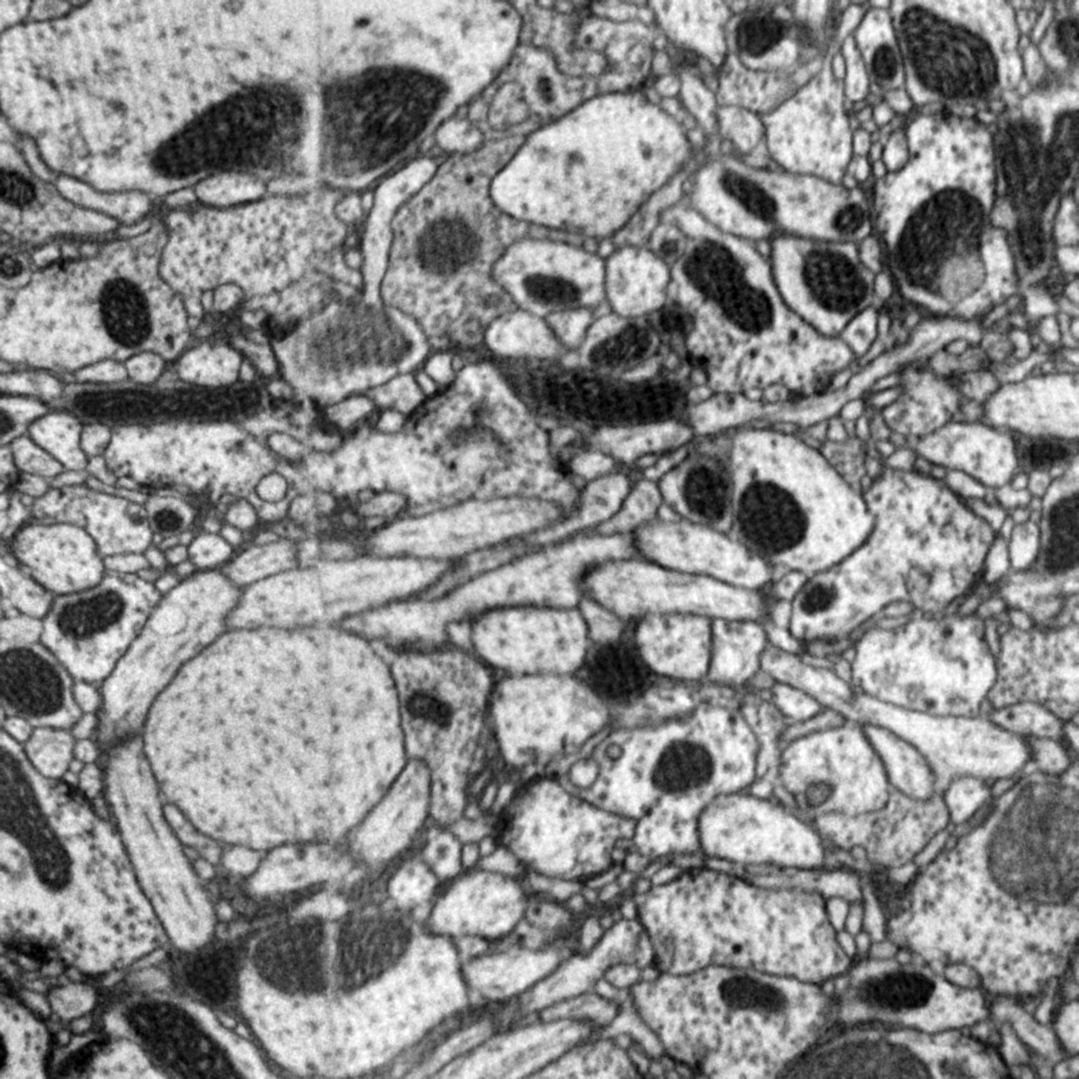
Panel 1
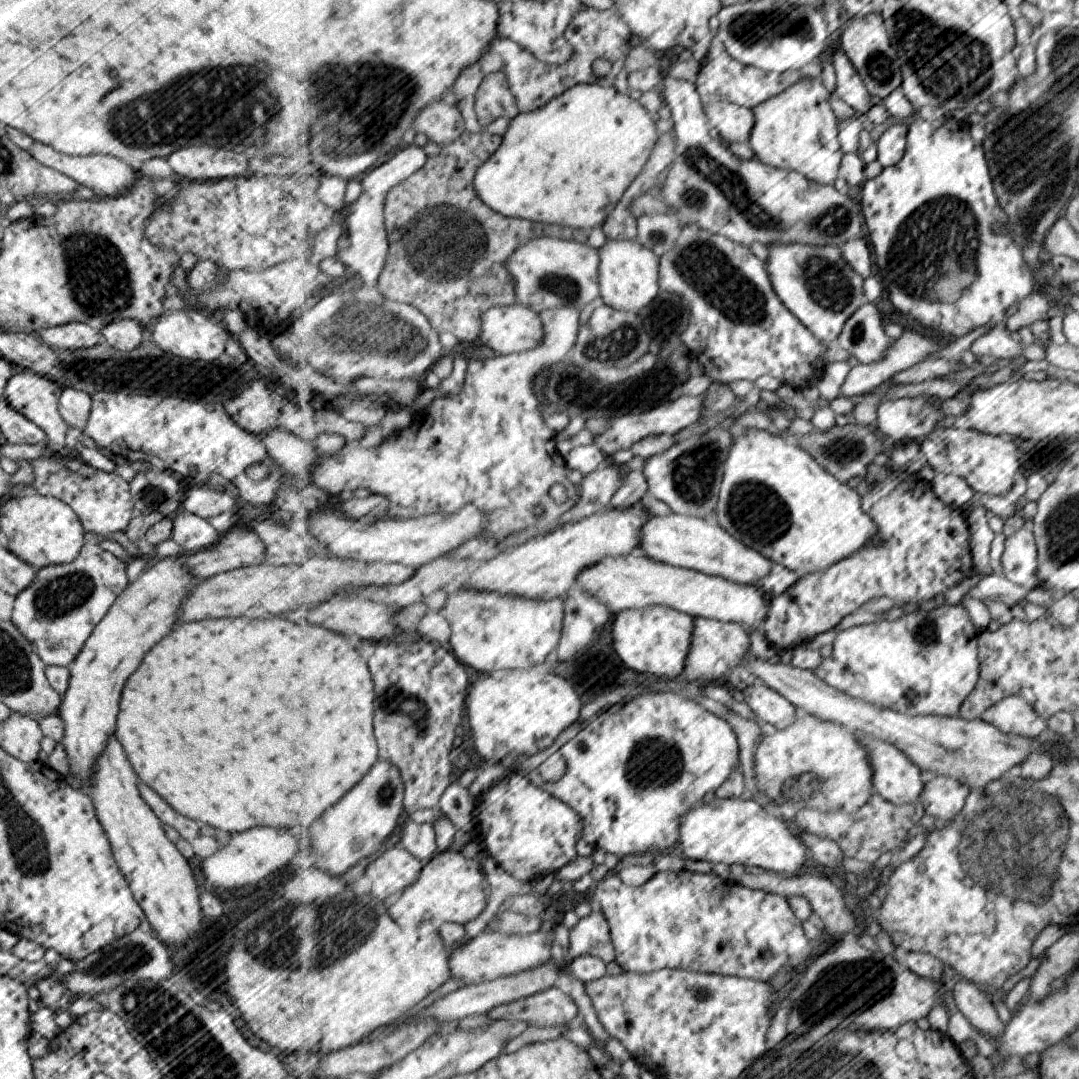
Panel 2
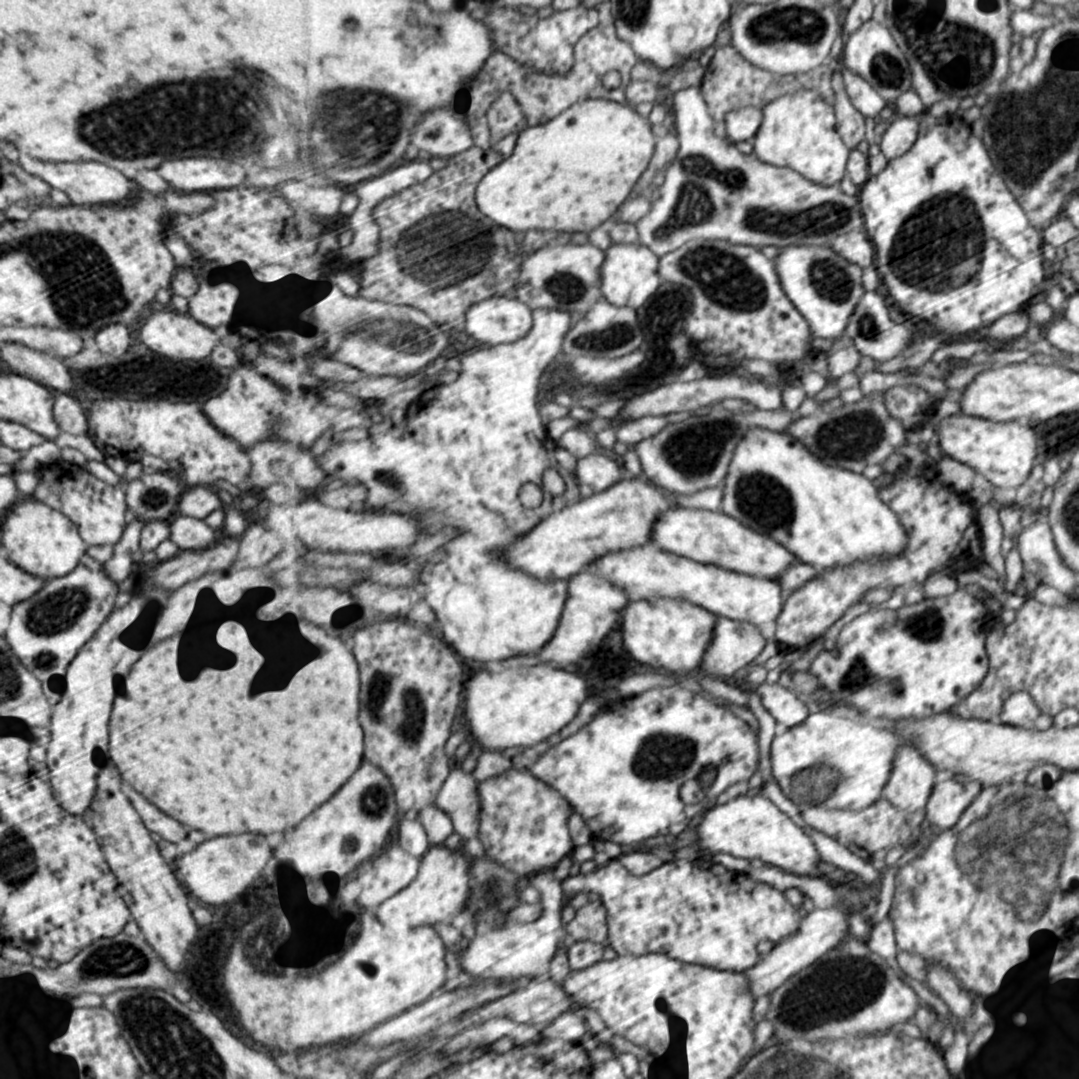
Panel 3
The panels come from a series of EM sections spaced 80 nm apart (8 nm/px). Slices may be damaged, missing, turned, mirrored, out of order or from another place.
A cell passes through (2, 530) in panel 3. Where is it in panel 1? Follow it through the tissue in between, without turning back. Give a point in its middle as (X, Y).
(62, 558)

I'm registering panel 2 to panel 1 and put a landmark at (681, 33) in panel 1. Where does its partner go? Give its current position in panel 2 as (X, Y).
(659, 25)

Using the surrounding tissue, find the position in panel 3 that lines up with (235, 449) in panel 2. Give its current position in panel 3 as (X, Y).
(229, 445)

